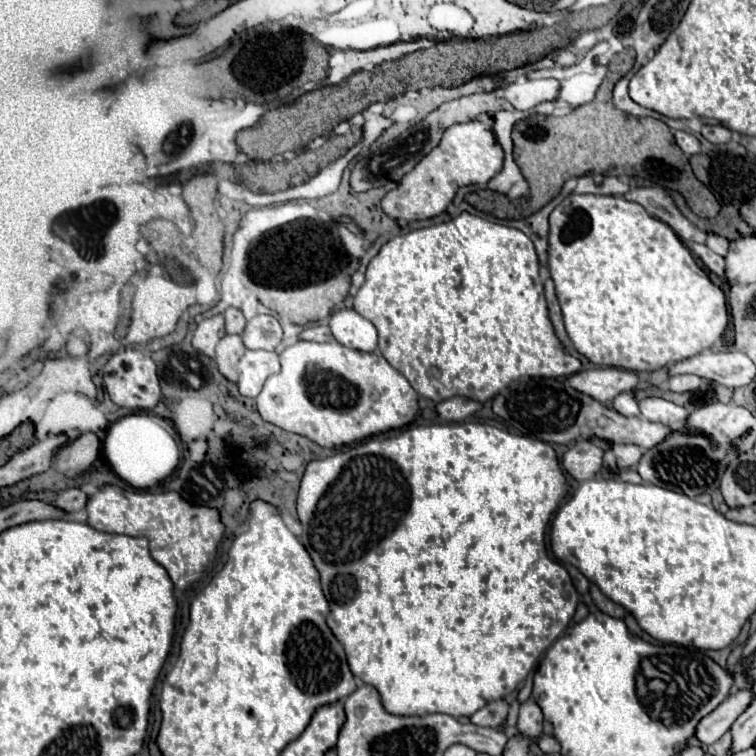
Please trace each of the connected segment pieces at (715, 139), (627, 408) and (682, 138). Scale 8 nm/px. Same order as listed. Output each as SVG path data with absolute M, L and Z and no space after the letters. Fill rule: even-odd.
M703 126L701 134L711 144L725 144L725 142L731 140L731 132L727 128L723 128L723 126Z
M619 394L619 398L613 400L613 408L623 416L639 416L639 406L633 394Z
M677 130L677 132L673 132L673 136L675 136L675 142L677 142L677 146L683 150L683 154L685 154L685 156L699 154L699 150L701 150L701 144L699 144L699 140L697 140L693 134Z

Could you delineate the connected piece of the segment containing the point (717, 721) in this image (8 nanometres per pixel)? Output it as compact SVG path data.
M739 690L737 694L725 698L709 716L705 716L701 720L701 724L697 724L697 732L695 738L709 746L713 742L717 742L729 728L731 724L737 720L737 716L753 702L753 696L749 690Z

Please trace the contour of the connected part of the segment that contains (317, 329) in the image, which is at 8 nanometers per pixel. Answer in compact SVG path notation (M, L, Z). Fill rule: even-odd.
M317 324L317 326L305 328L299 338L301 340L313 340L313 342L333 342L335 340L331 330L329 330L329 326L325 326L325 324Z

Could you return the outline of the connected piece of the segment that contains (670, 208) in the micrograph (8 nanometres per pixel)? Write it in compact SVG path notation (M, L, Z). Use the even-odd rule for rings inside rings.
M633 188L625 194L627 200L641 204L653 218L669 224L683 242L705 242L707 234L693 226L673 204L671 196L661 188Z

